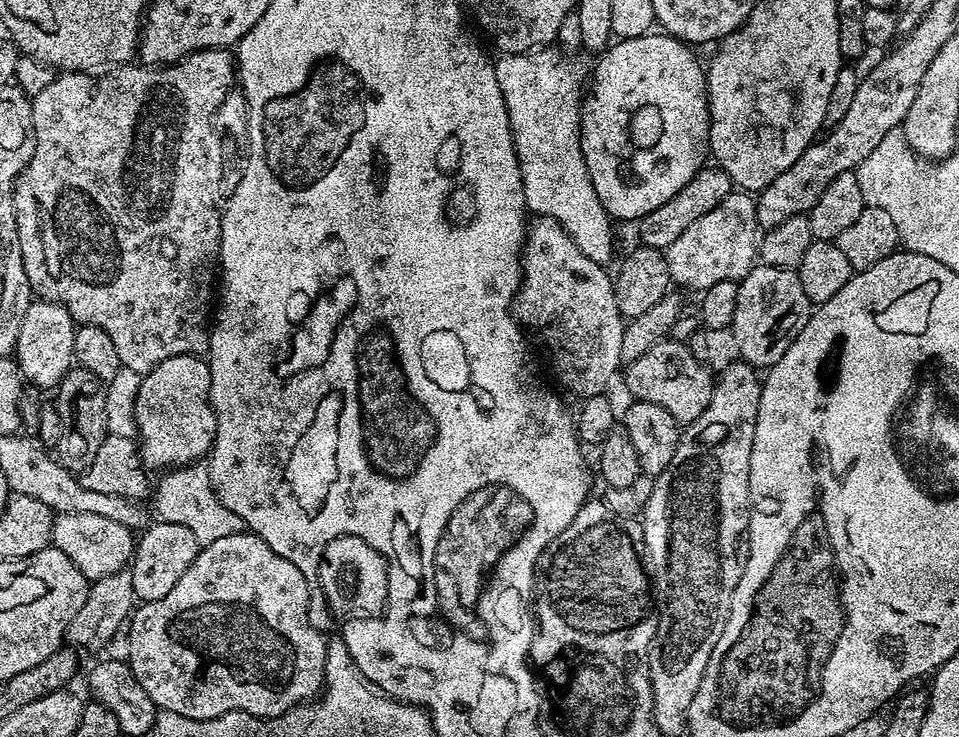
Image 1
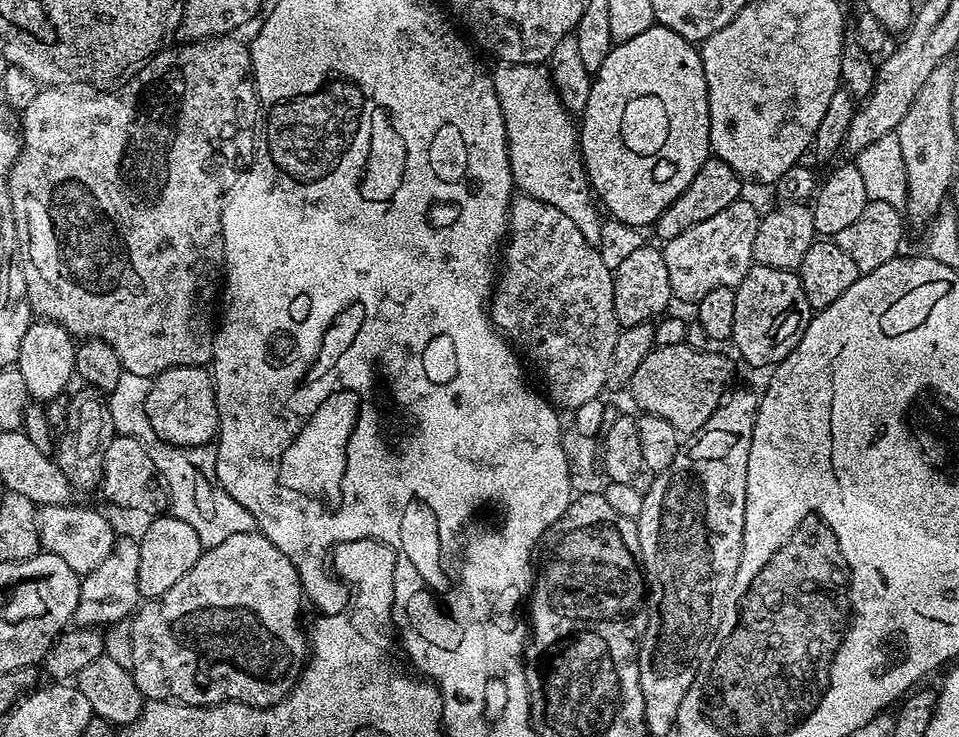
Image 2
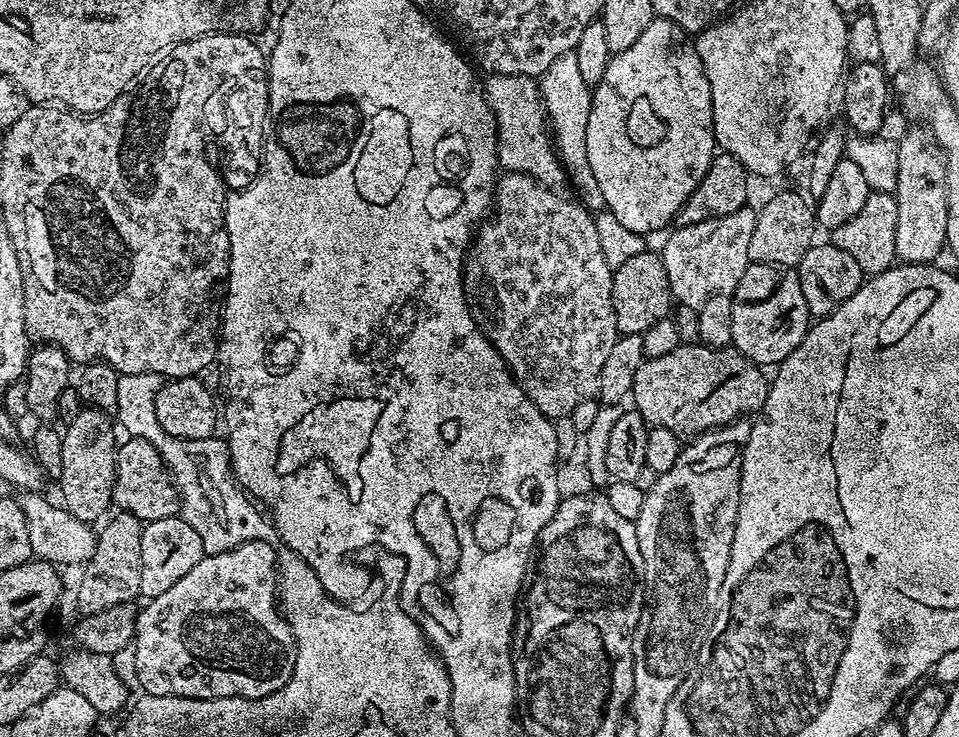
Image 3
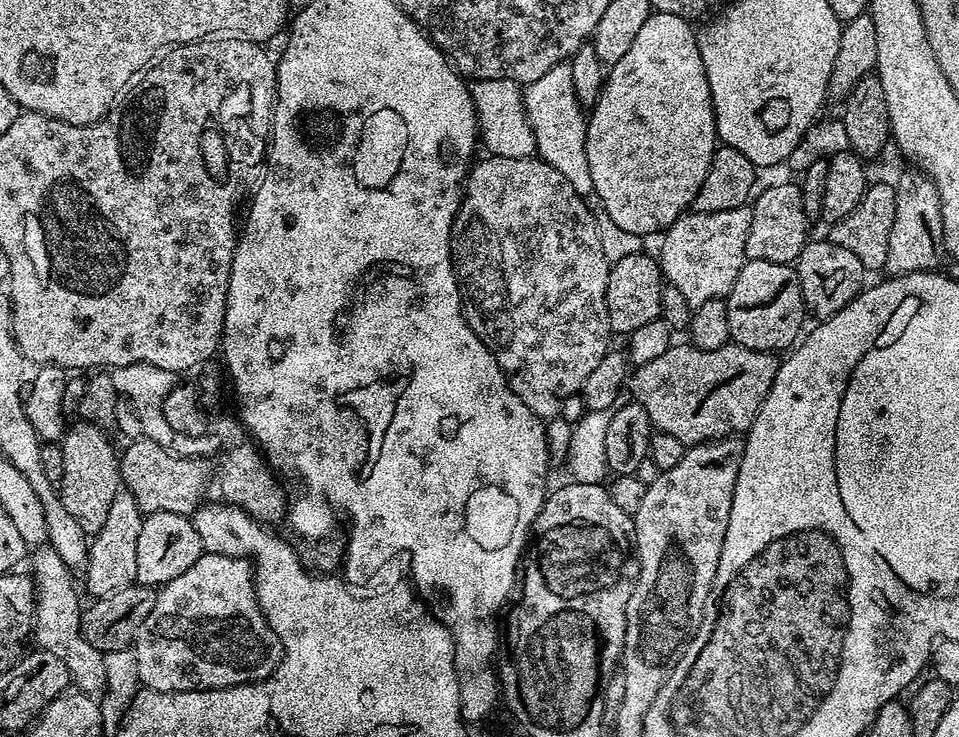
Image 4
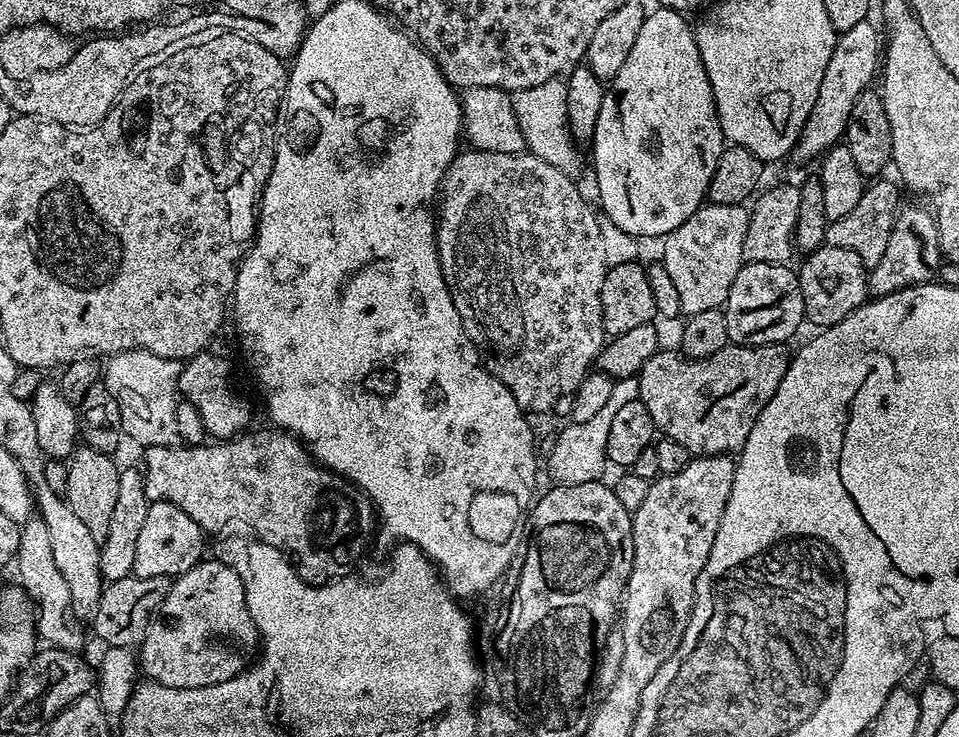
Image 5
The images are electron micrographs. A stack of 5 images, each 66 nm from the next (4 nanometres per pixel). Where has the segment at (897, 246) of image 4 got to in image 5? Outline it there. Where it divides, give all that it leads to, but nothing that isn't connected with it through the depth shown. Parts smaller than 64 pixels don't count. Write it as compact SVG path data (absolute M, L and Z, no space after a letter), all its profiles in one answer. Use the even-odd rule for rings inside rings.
M912 204L909 208L908 205L901 207L897 212L896 221L890 230L890 242L886 242L886 251L882 253L878 266L868 273L868 290L873 297L894 294L903 288L937 279L936 271L942 265L938 226L935 215L927 207L924 208Z

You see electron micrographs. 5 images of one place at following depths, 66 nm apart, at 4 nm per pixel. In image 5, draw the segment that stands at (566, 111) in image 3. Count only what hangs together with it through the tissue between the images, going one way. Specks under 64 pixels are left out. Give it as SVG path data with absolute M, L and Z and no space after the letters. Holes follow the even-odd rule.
M563 79L547 80L540 86L515 92L511 97L527 151L576 180L582 172L582 160L569 130L565 86Z

